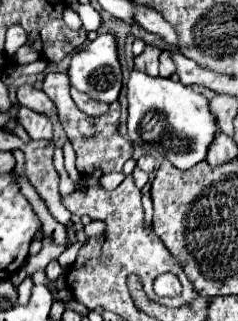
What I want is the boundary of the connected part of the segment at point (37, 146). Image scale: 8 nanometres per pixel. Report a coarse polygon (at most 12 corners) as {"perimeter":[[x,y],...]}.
{"perimeter":[[52,141],[22,145],[26,177],[52,217],[68,225],[60,205]]}

